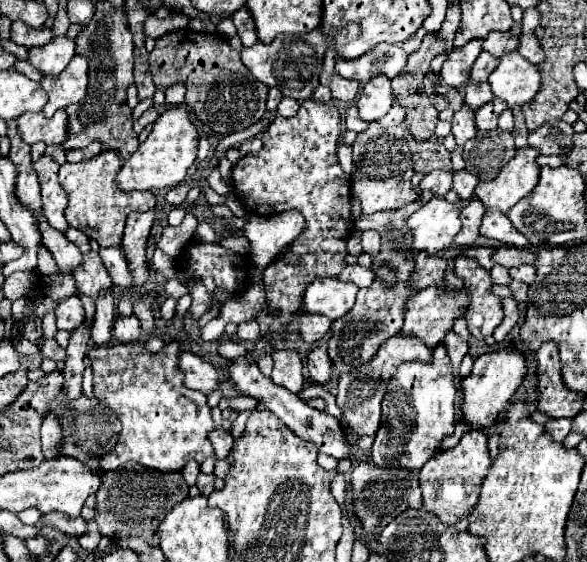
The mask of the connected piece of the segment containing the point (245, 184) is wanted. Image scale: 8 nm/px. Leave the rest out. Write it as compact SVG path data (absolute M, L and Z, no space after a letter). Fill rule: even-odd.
M307 99L301 103L295 117L285 119L281 115L275 115L267 131L263 133L261 141L263 147L257 153L249 153L243 159L239 159L231 169L231 181L235 197L245 205L245 211L251 215L277 215L289 209L297 209L305 217L305 229L303 233L287 245L273 263L261 273L261 279L265 283L265 309L267 313L279 315L281 323L287 325L293 321L293 315L299 313L303 307L303 293L309 281L317 277L337 277L341 269L347 265L347 239L351 231L355 229L353 217L351 217L351 181L341 169L341 163L337 159L337 143L341 135L341 117L333 103L321 103L315 99Z

